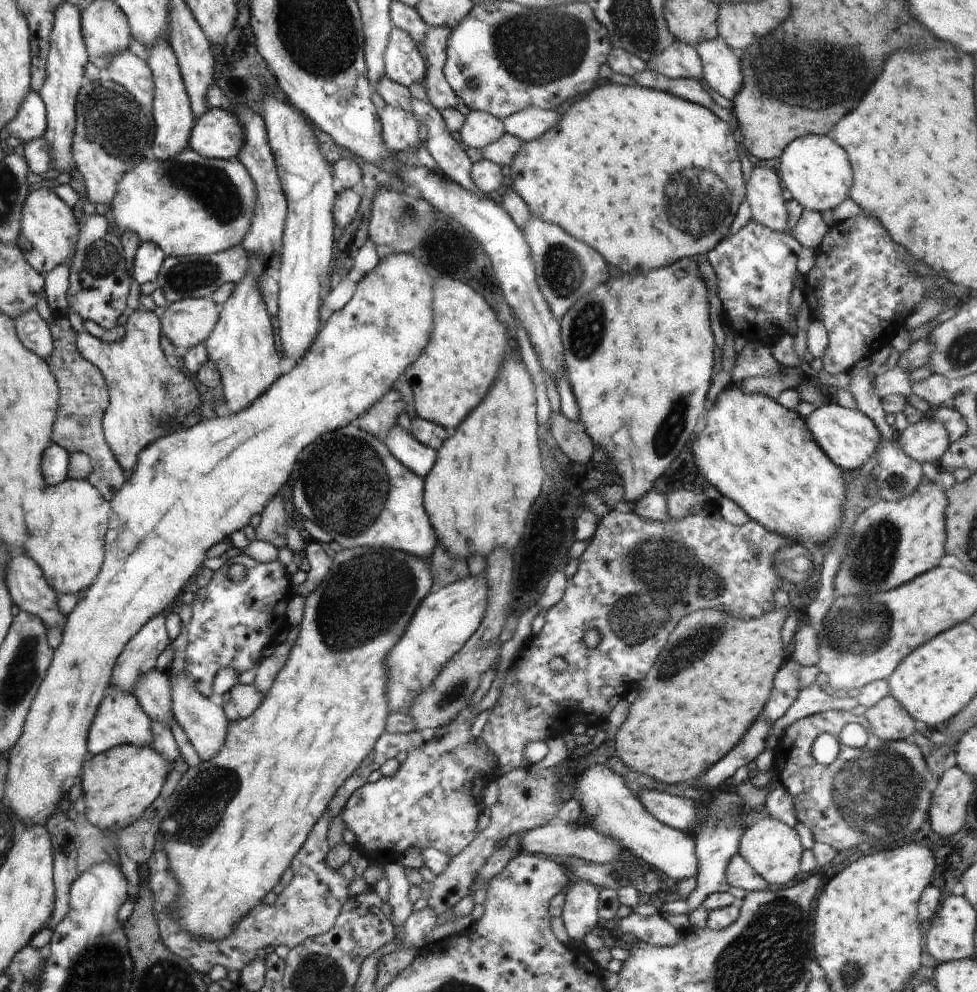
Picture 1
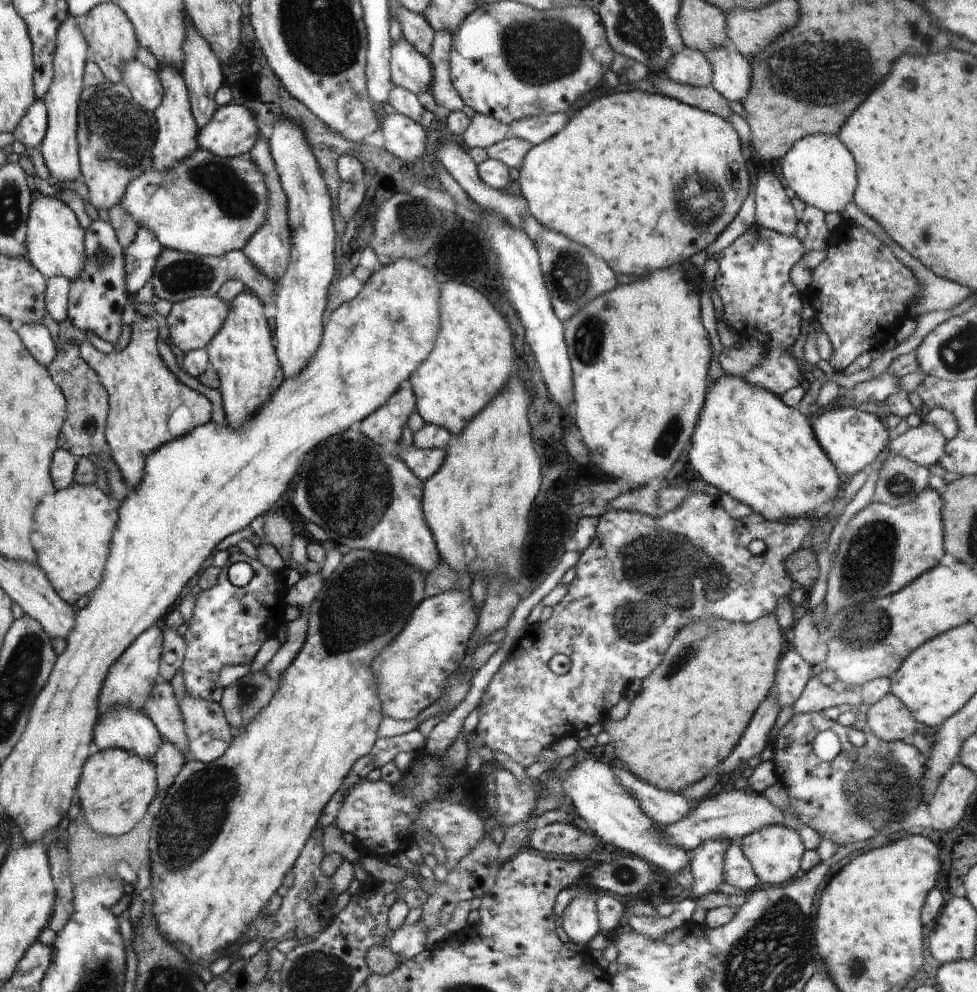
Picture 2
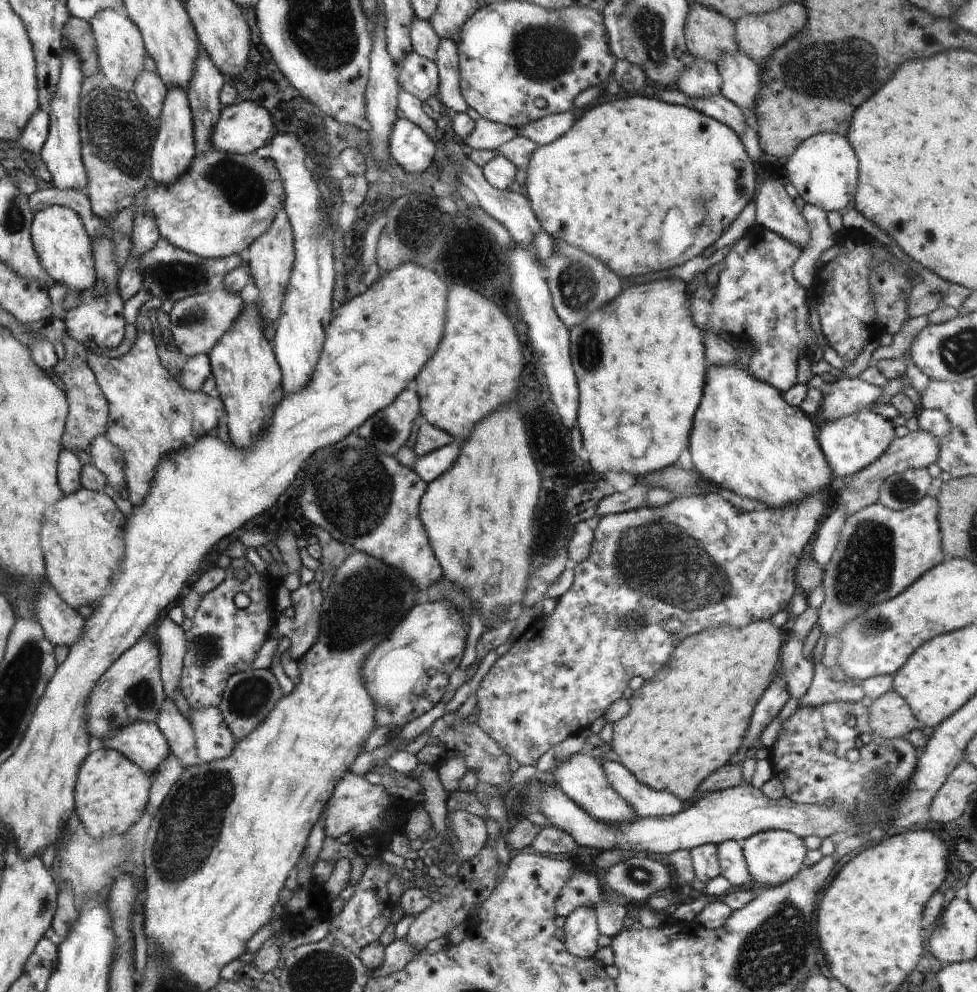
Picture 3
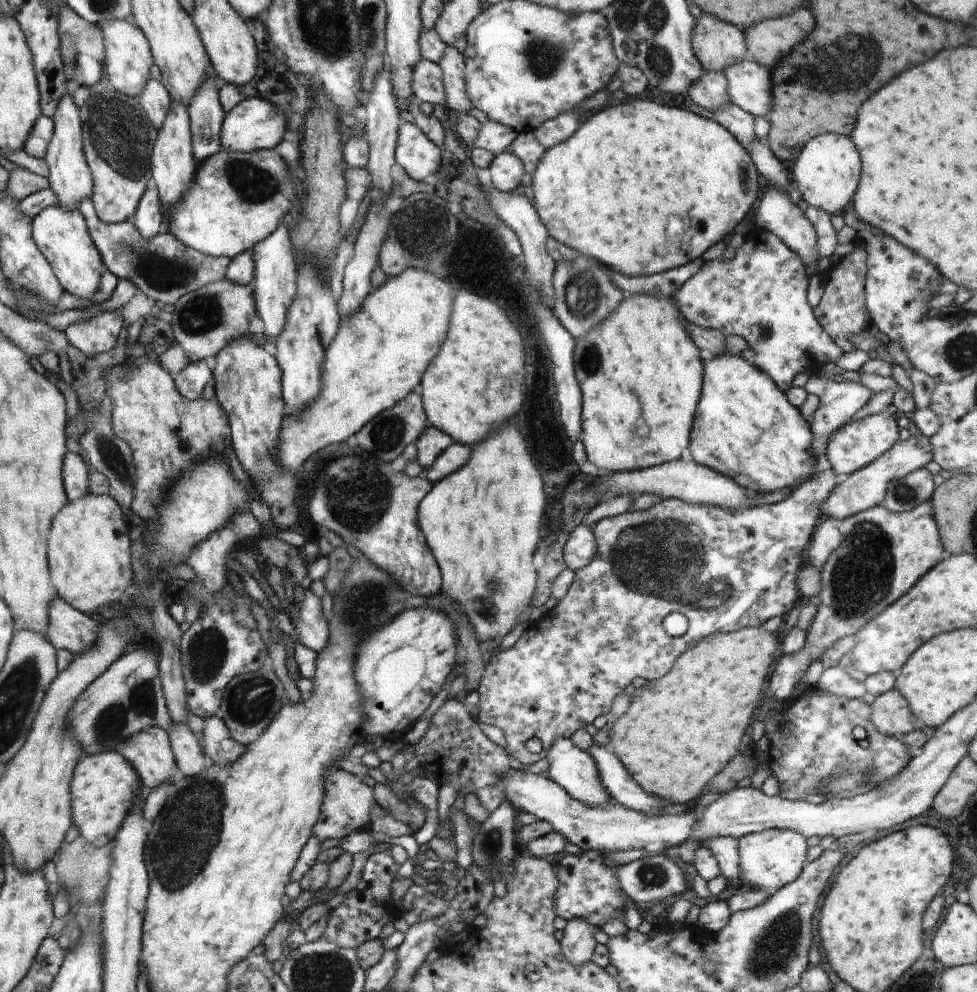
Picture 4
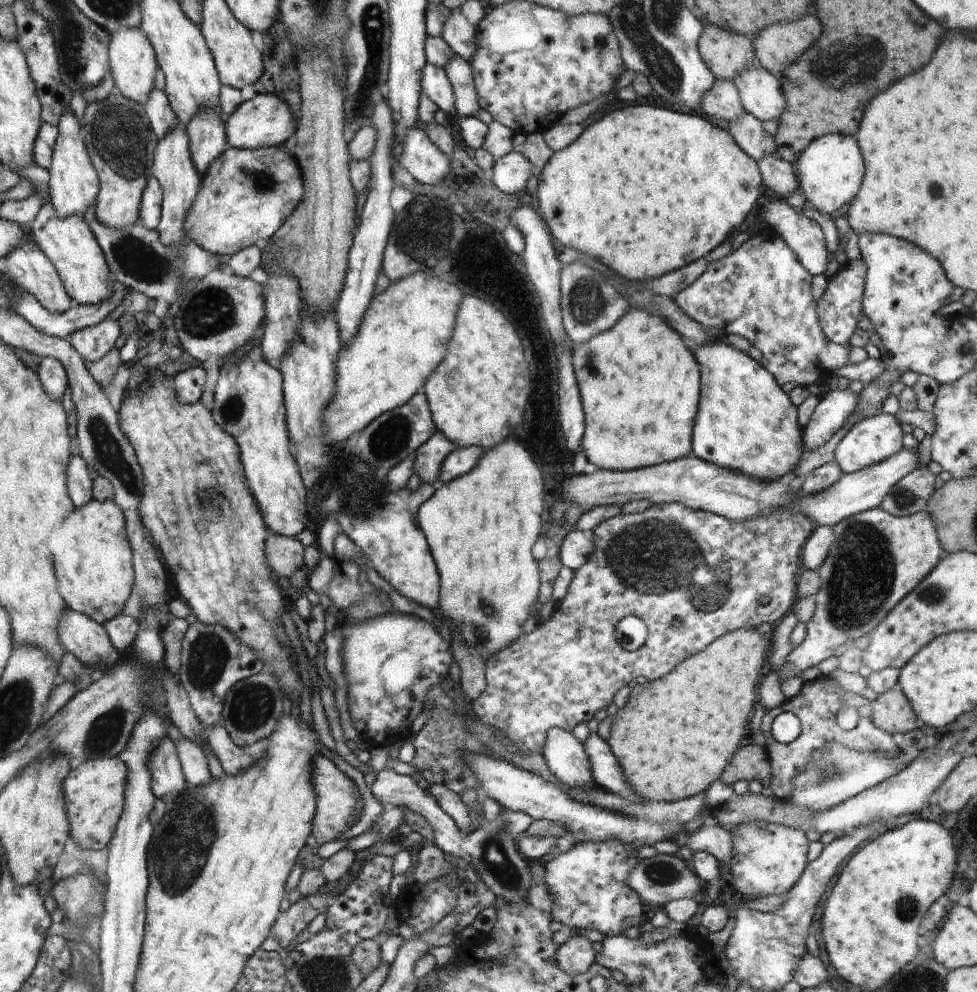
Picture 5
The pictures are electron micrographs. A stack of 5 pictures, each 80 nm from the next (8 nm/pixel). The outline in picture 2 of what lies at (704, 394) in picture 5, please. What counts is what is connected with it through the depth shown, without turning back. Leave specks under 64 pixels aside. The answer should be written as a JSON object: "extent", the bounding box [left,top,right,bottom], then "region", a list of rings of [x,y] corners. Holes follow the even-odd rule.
{"extent":[688,375,842,524],"region":[[[725,375],[722,376],[720,380],[711,381],[706,402],[704,402],[704,408],[702,412],[700,412],[700,418],[698,418],[698,424],[694,430],[694,436],[692,436],[691,442],[692,446],[688,458],[694,470],[700,474],[708,485],[715,487],[722,491],[722,493],[726,493],[735,500],[749,506],[752,512],[760,514],[760,516],[766,518],[768,522],[788,522],[788,520],[798,520],[798,518],[804,520],[804,518],[810,517],[817,524],[819,519],[826,516],[826,512],[831,508],[831,505],[842,496],[838,470],[836,466],[830,462],[824,450],[818,445],[812,426],[810,426],[806,418],[806,413],[803,410],[792,409],[786,406],[786,404],[782,403],[780,397],[772,394],[772,392],[768,392],[768,390],[750,386],[743,377],[738,378],[738,376]]]}

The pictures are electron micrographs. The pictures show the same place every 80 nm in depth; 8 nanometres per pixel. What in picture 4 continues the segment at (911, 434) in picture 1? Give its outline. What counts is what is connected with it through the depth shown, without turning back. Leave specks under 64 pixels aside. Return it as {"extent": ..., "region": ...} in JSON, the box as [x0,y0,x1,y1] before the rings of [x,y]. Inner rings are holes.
{"extent":[819,436,932,521],"region":[[[911,436],[908,440],[899,439],[888,452],[849,474],[846,480],[837,484],[828,498],[820,504],[819,512],[828,519],[841,521],[870,507],[880,506],[885,499],[885,490],[892,481],[908,476],[932,460],[931,444],[926,436]]]}

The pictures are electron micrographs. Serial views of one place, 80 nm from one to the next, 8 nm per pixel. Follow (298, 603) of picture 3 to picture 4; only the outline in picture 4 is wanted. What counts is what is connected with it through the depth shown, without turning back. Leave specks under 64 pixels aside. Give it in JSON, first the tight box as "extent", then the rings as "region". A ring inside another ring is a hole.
{"extent":[292,590,329,653],"region":[[[304,590],[304,594],[304,602],[298,605],[300,617],[298,622],[292,624],[299,641],[306,648],[321,653],[329,641],[329,626],[322,613],[322,603],[318,596],[310,590]]]}

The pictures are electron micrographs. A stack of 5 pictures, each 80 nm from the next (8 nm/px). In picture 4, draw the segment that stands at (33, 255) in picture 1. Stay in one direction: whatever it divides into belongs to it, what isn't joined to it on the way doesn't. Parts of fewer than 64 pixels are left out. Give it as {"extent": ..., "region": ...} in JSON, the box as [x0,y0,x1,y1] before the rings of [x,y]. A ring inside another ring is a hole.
{"extent":[31,206,108,301],"region":[[[59,206],[46,207],[31,220],[31,226],[36,246],[51,263],[63,289],[76,298],[92,301],[92,296],[100,286],[100,276],[108,268],[103,262],[99,247],[91,238],[87,229],[87,219],[82,212],[78,209],[63,211]]]}

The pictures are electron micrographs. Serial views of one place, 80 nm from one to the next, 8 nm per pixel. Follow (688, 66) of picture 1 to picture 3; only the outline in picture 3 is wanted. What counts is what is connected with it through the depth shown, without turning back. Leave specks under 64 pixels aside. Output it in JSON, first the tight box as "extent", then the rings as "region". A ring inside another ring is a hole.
{"extent":[676,59,721,99],"region":[[[695,59],[677,81],[676,88],[690,99],[707,99],[721,94],[721,76],[717,66],[705,60]]]}

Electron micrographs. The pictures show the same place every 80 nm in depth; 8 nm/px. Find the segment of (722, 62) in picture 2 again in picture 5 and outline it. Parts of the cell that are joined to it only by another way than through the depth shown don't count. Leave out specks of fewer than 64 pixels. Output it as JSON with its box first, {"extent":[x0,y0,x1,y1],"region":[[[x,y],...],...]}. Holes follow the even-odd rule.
{"extent":[732,64,787,121],"region":[[[758,64],[737,74],[732,82],[738,89],[743,107],[758,120],[778,121],[787,109],[778,76]]]}

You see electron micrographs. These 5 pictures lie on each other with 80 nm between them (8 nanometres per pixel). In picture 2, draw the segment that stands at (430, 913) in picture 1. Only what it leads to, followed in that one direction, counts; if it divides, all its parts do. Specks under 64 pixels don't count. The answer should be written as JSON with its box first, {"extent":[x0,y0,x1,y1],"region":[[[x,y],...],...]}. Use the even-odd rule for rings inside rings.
{"extent":[386,919,428,963],"region":[[[420,919],[411,925],[397,929],[386,947],[390,948],[394,954],[398,954],[398,962],[404,963],[425,950],[428,932],[426,924]]]}

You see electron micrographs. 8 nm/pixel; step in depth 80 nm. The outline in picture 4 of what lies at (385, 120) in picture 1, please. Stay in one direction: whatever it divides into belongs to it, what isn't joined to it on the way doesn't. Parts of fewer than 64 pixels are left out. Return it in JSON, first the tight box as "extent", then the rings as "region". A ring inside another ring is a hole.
{"extent":[395,121,441,180],"region":[[[401,121],[395,146],[398,162],[414,180],[430,180],[439,171],[441,148],[428,140],[425,132],[415,124]]]}

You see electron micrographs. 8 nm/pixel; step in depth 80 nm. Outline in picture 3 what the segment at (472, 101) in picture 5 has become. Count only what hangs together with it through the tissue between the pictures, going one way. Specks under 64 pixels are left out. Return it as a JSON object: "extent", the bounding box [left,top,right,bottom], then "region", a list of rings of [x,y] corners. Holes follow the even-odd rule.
{"extent":[434,39,469,113],"region":[[[440,39],[434,62],[439,70],[440,86],[437,97],[442,106],[456,113],[466,113],[469,106],[459,85],[457,44],[450,39]]]}

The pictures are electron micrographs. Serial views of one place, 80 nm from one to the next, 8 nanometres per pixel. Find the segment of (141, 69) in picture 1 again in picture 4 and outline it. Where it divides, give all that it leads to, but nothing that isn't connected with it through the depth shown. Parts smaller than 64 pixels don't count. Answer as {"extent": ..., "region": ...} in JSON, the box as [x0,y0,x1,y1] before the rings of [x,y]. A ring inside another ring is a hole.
{"extent":[138,79,171,131],"region":[[[152,79],[138,98],[143,105],[144,112],[152,121],[155,131],[160,130],[171,109],[168,91],[160,81]]]}

